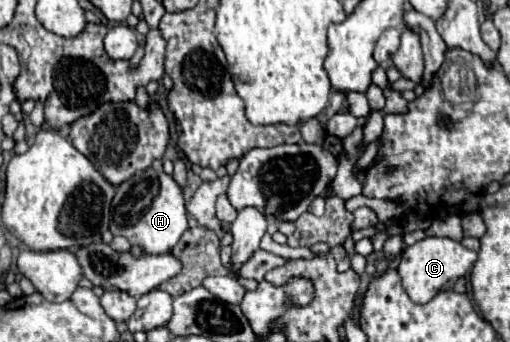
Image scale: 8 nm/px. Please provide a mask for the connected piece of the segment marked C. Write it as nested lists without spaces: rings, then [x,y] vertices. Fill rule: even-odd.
[[[429,236],[429,238],[423,238],[421,242],[415,242],[401,254],[401,262],[399,262],[397,270],[399,270],[403,288],[409,294],[409,298],[415,304],[427,304],[439,292],[451,290],[453,284],[457,282],[457,278],[469,274],[475,260],[477,260],[477,252],[463,248],[459,242],[455,242],[451,238]]]

